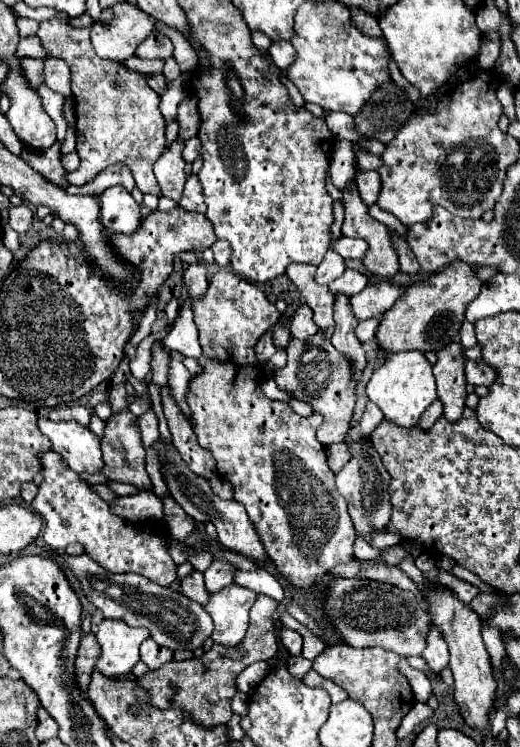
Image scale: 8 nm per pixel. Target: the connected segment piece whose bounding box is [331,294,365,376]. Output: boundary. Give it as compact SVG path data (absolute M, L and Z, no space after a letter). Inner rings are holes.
M337 294L335 296L335 332L331 336L331 344L343 352L345 356L349 356L349 360L353 362L355 374L359 376L361 370L365 368L365 352L361 348L361 342L355 336L355 328L359 324L359 320L353 316L353 312L349 312L349 296L347 294Z

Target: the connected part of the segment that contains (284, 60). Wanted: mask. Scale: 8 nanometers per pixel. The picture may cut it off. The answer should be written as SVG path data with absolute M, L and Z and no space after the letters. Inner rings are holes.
M273 42L269 48L269 54L281 70L289 68L289 64L293 64L293 60L295 60L295 50L291 48L289 42Z

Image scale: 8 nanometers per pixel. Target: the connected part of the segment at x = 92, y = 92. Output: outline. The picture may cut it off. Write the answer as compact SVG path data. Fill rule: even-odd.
M57 12L55 18L41 22L37 32L47 58L61 58L71 68L76 152L81 161L77 170L66 174L67 182L73 186L83 186L107 166L123 162L129 166L137 188L143 194L155 194L161 198L161 190L157 188L157 180L153 176L153 164L167 144L165 118L161 118L159 110L161 96L147 84L145 74L127 70L125 62L101 60L93 52L89 32L91 26L71 26L71 16L65 16L63 12Z

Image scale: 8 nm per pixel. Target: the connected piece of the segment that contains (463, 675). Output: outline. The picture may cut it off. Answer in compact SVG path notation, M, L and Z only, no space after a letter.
M431 590L427 596L429 612L433 616L433 624L441 628L447 644L449 644L449 654L451 654L451 670L455 678L455 702L461 710L463 720L479 730L485 730L489 726L489 714L495 706L495 690L497 682L493 676L493 666L489 660L489 654L485 650L485 644L481 640L481 622L479 616L457 596L449 590Z

